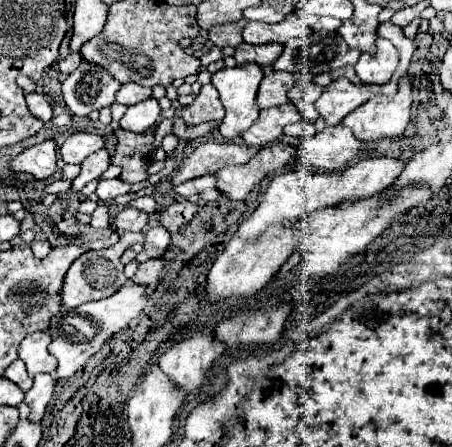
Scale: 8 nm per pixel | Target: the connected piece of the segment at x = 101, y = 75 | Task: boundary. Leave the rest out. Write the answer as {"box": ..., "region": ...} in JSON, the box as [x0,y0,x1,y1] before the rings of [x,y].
{"box":[63,61,121,115],"region":[[[83,61],[63,83],[63,99],[71,115],[87,115],[115,101],[121,83],[101,65]]]}

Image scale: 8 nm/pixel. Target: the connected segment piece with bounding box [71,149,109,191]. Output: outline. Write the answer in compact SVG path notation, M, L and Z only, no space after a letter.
M107 149L95 151L93 155L89 155L83 163L81 163L81 173L71 181L71 189L73 191L81 191L89 181L99 179L101 173L109 167L109 153Z

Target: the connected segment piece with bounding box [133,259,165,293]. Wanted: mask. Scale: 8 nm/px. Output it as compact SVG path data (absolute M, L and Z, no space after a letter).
M151 259L147 263L141 263L133 281L139 285L147 285L147 293L151 293L159 285L159 275L161 275L163 267L165 267L163 259Z

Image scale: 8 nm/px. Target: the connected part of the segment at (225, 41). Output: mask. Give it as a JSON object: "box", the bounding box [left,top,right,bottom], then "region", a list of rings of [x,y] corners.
{"box":[208,19,247,47],"region":[[[241,19],[239,23],[227,23],[227,25],[215,25],[211,31],[208,31],[208,39],[217,45],[217,47],[237,47],[239,43],[243,43],[241,39],[241,31],[245,27],[247,19]]]}

